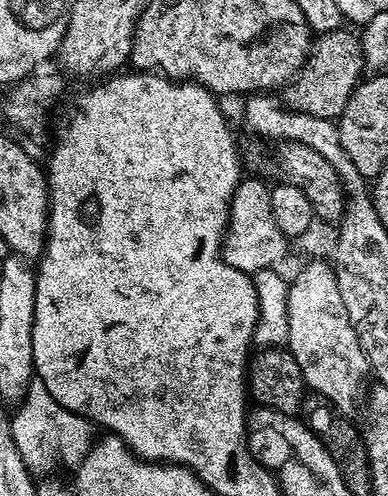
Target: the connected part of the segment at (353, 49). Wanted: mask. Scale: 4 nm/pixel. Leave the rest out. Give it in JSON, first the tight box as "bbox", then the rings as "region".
{"bbox":[290,27,366,119],"region":[[[341,27],[317,36],[311,42],[308,56],[304,58],[304,66],[290,82],[290,88],[296,92],[295,112],[315,114],[329,119],[339,118],[350,95],[365,76],[364,69],[366,70],[364,47],[361,38],[355,32],[349,37],[344,37],[344,27]]]}

